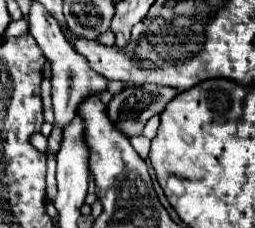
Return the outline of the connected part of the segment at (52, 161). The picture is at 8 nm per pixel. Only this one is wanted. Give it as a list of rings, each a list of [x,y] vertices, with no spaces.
[[[47,153],[46,193],[53,200],[57,195],[56,157]]]

